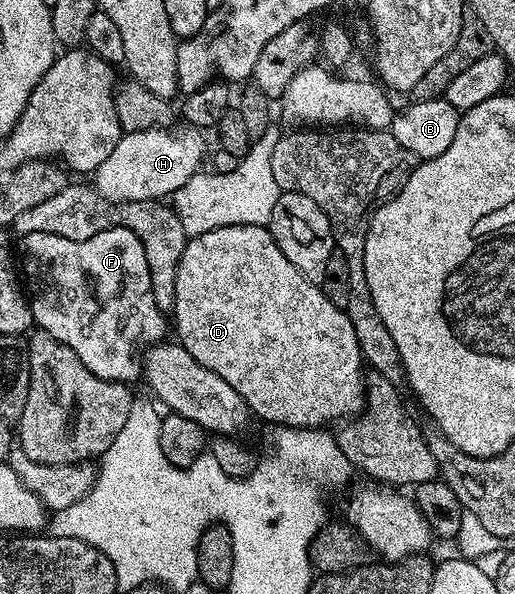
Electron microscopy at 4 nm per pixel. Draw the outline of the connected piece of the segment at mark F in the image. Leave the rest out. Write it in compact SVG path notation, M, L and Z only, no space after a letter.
M114 227L113 229L109 229L108 231L99 231L97 233L97 237L89 237L85 241L69 241L65 237L57 237L53 233L29 233L28 235L22 236L18 240L19 243L17 243L17 251L19 254L19 251L21 254L23 254L23 263L21 259L21 275L22 278L25 280L27 278L26 286L29 288L29 302L31 304L31 318L33 320L34 326L38 328L38 330L44 331L45 333L49 333L49 337L53 337L57 341L61 341L61 345L65 345L69 349L73 349L73 353L77 353L77 357L81 357L81 361L85 365L85 369L89 369L92 371L94 375L97 377L101 377L102 379L112 379L115 383L126 383L128 385L134 384L134 379L137 380L140 378L141 375L141 359L140 356L137 354L135 355L135 346L138 345L138 343L143 343L142 345L150 345L152 343L160 342L164 338L163 335L166 333L166 331L169 331L169 319L168 316L164 313L164 311L159 308L157 305L157 301L153 301L153 285L151 284L151 278L149 277L149 261L145 261L145 249L141 245L141 241L137 237L137 233L133 233L129 229L125 229L124 227Z

